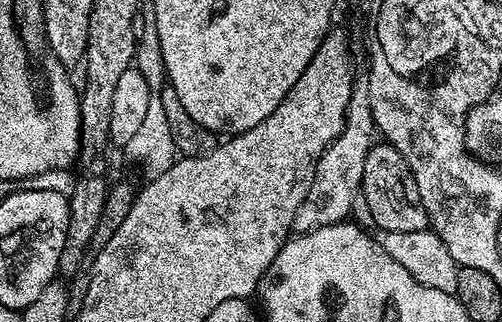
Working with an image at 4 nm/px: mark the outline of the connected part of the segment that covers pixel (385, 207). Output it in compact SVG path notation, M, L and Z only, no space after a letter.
M376 142L365 158L365 174L361 194L369 202L369 214L373 214L375 228L380 233L428 230L427 211L421 202L415 185L415 176L409 170L405 158L392 144Z

